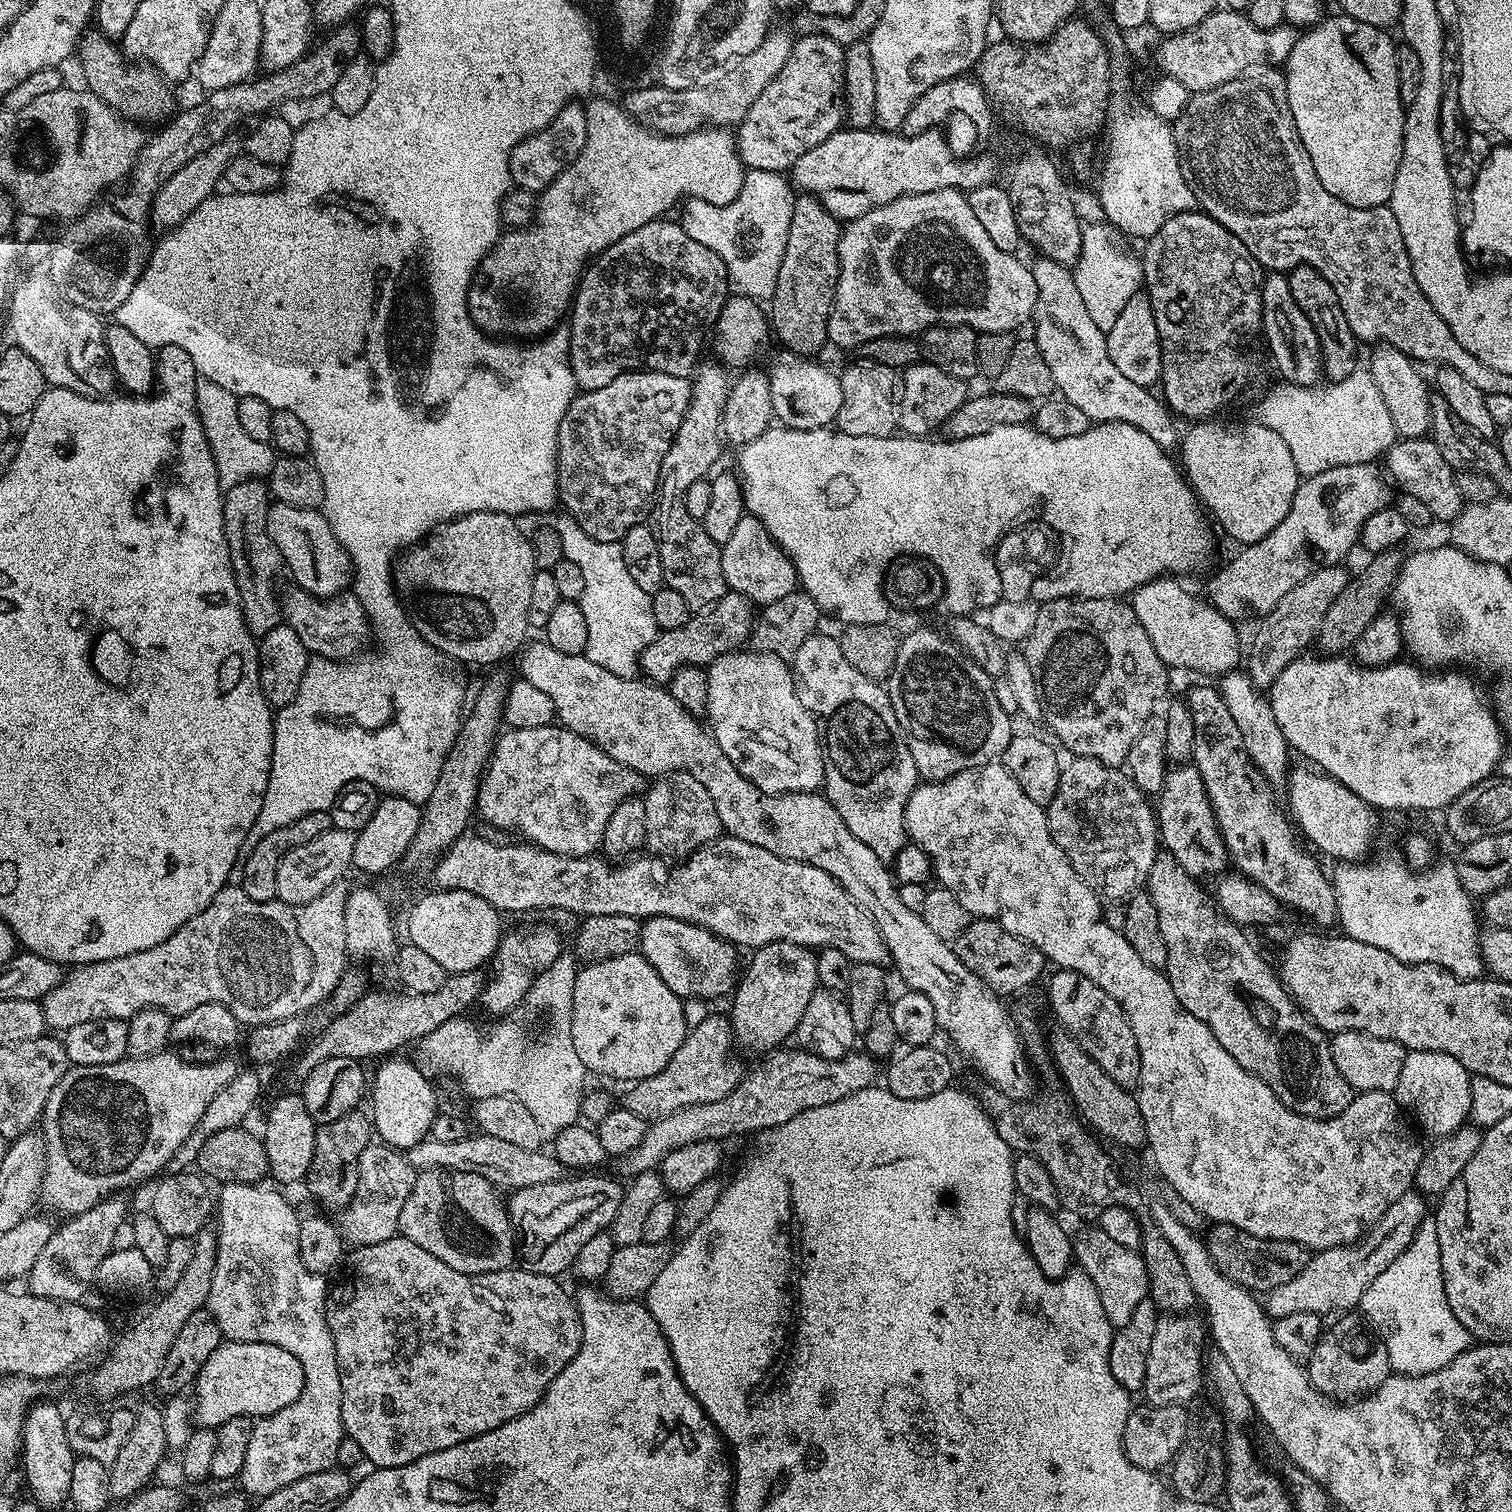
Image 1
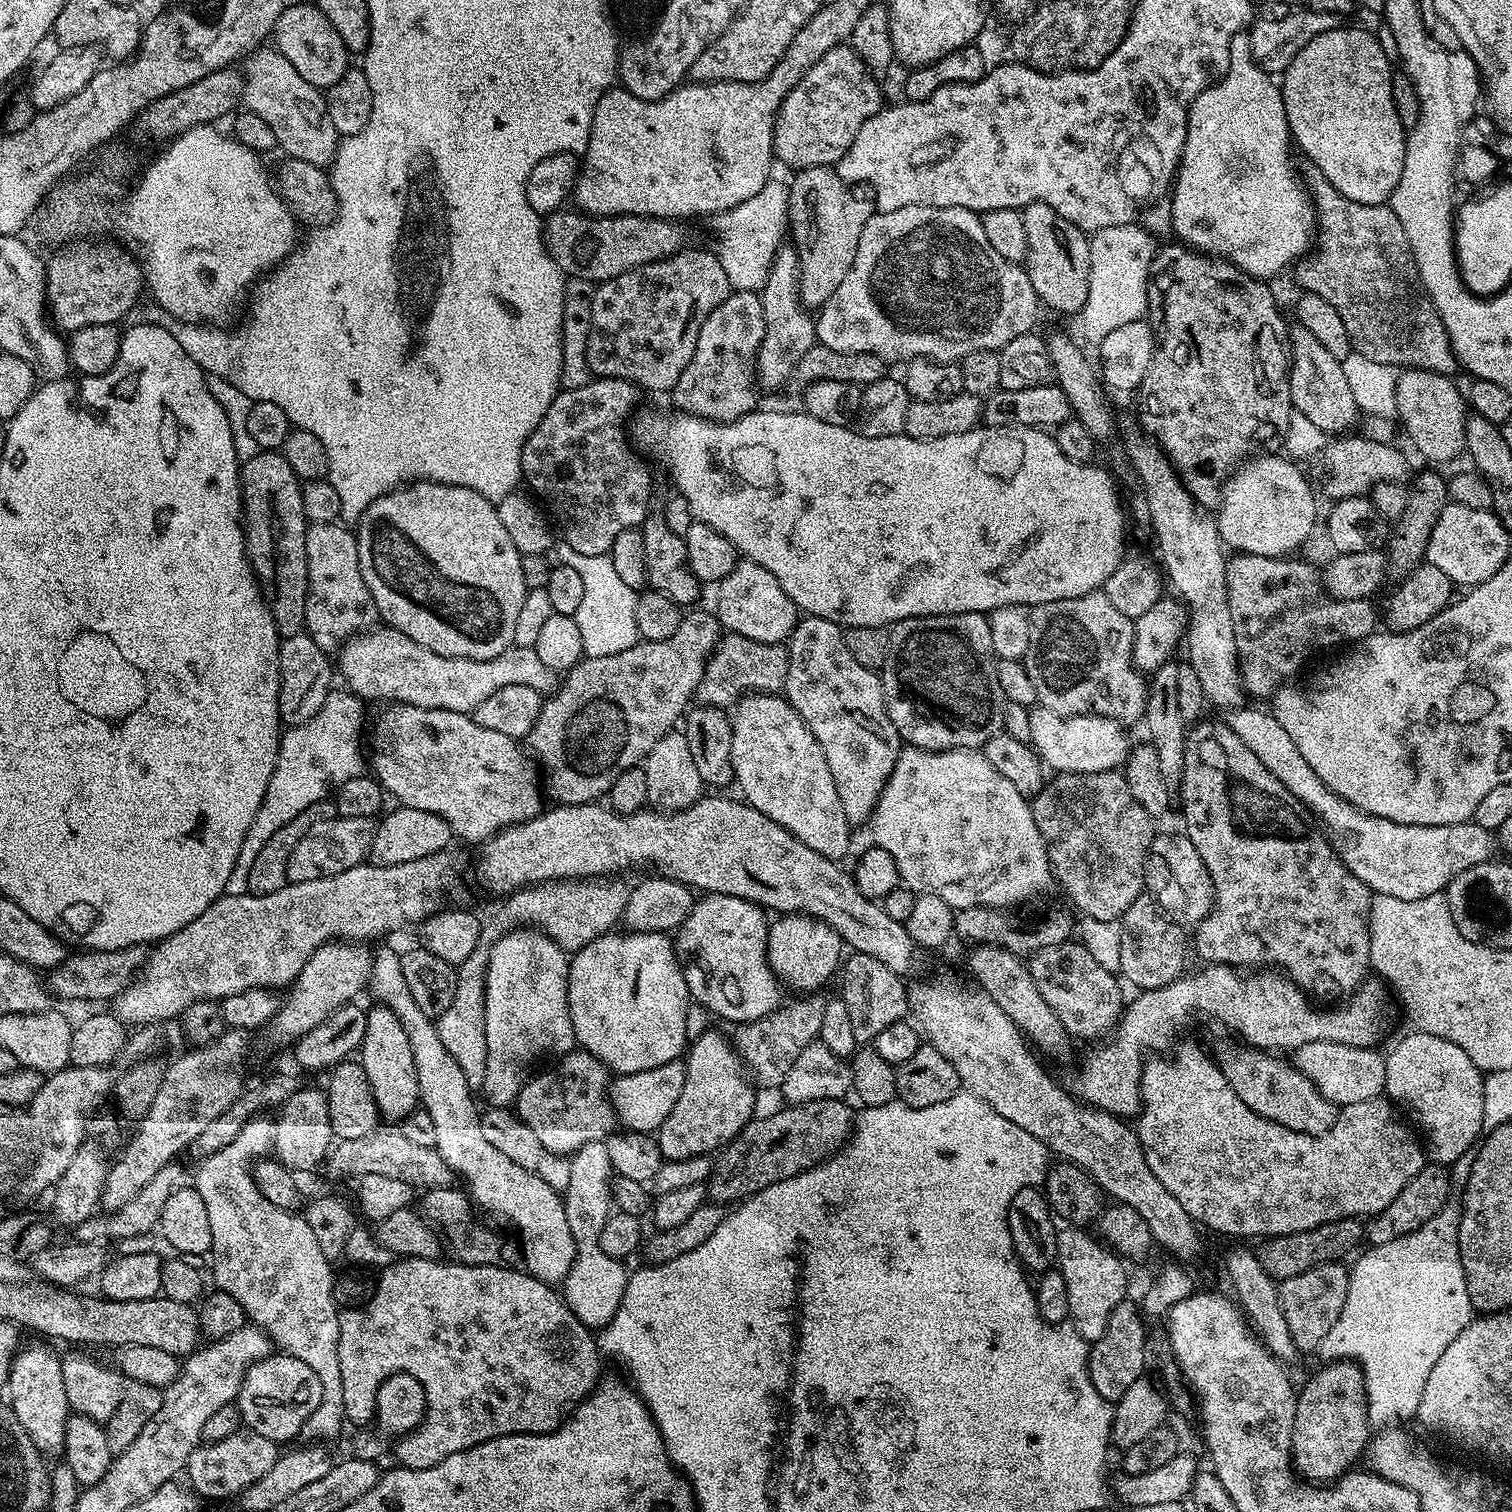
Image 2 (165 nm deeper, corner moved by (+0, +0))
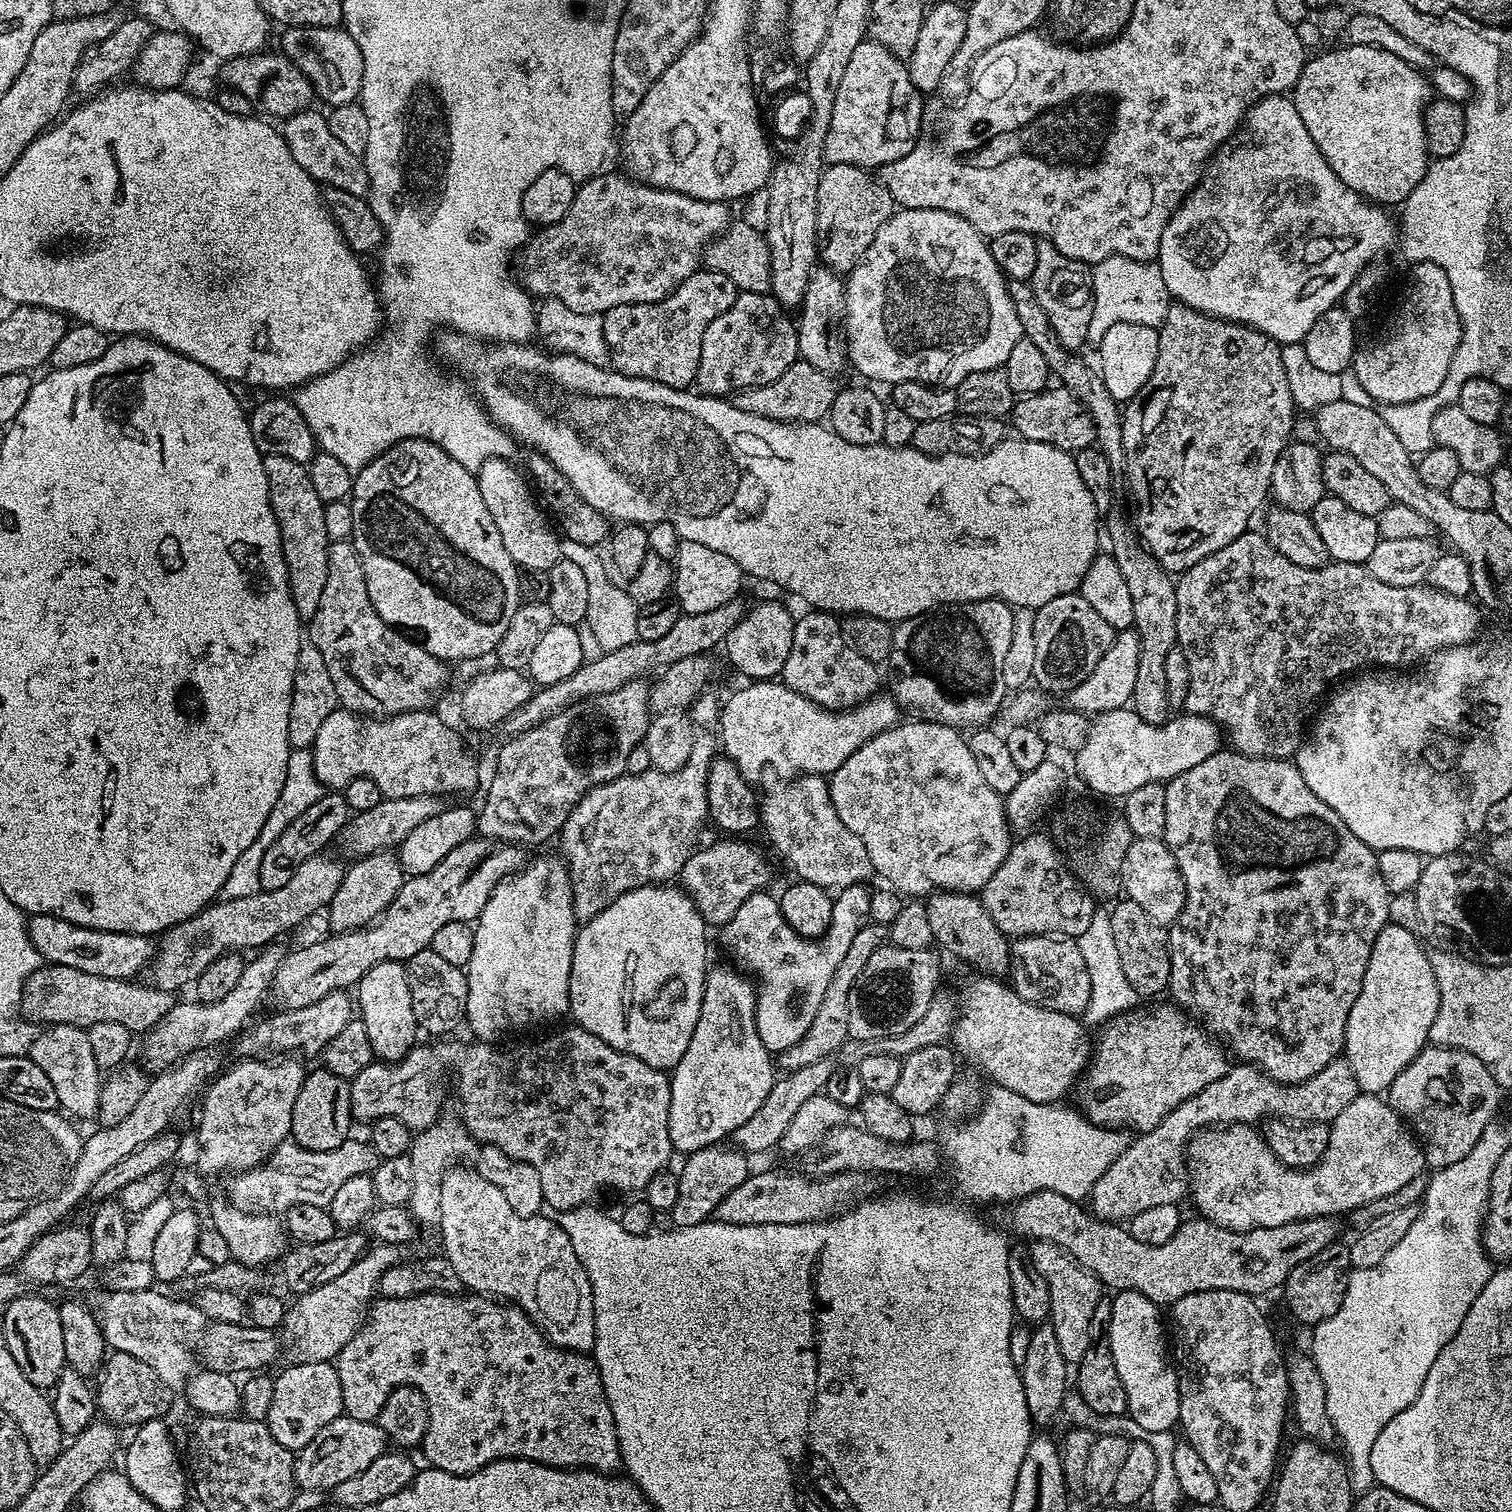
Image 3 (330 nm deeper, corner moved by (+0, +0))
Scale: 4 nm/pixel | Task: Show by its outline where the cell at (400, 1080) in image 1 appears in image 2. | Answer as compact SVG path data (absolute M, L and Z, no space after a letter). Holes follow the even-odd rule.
M383 1006L367 1009L366 1038L358 1053L358 1062L370 1078L370 1090L374 1090L374 1102L381 1117L388 1122L405 1120L420 1104L418 1074L414 1070L414 1053L410 1050L410 1038L402 1030L402 1022Z

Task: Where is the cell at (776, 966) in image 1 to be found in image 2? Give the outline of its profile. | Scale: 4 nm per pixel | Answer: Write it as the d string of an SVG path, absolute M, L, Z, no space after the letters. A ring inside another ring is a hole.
M780 914L769 923L768 941L766 942L766 954L768 955L768 965L772 967L772 973L776 975L781 985L793 988L796 994L816 994L821 991L820 987L831 978L837 975L842 964L840 951L845 951L846 945L840 939L839 934L826 922L822 922L813 916L801 916L799 914Z

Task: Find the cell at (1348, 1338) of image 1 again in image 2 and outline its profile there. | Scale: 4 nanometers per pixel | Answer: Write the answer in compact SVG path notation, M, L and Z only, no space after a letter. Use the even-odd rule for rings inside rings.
M1334 1360L1323 1365L1299 1389L1292 1427L1292 1466L1301 1481L1324 1486L1335 1482L1353 1467L1356 1459L1365 1455L1370 1439L1368 1395L1360 1365L1350 1360Z

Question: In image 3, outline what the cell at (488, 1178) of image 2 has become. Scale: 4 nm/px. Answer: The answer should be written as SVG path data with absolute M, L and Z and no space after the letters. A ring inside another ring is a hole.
M453 1166L449 1168L440 1183L438 1199L440 1199L440 1240L444 1243L442 1252L450 1262L450 1266L454 1266L461 1285L469 1293L495 1298L501 1302L515 1304L516 1307L521 1308L528 1317L540 1325L545 1338L553 1348L567 1348L570 1352L591 1353L596 1335L594 1334L594 1298L592 1297L590 1278L586 1274L578 1254L574 1254L574 1246L570 1246L570 1238L566 1234L566 1230L562 1230L560 1223L555 1219L547 1220L544 1214L535 1216L518 1215L510 1206L510 1202L506 1202L506 1194L502 1194L502 1190L498 1190L498 1186L493 1186L491 1182L486 1182L486 1178L482 1178L482 1174L478 1174L475 1167L472 1166Z

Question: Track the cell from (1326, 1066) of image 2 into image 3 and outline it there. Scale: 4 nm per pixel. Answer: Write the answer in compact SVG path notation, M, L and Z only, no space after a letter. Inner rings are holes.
M1338 1058L1330 1062L1324 1070L1318 1070L1314 1078L1310 1078L1301 1084L1279 1084L1276 1080L1271 1080L1265 1072L1261 1072L1252 1062L1236 1062L1233 1068L1221 1071L1218 1082L1210 1082L1206 1090L1198 1090L1194 1098L1186 1098L1182 1106L1170 1110L1166 1118L1154 1130L1141 1132L1129 1143L1128 1148L1117 1160L1110 1162L1106 1174L1098 1178L1098 1182L1093 1186L1090 1193L1090 1211L1099 1220L1110 1220L1113 1222L1127 1222L1134 1214L1142 1214L1142 1210L1150 1210L1154 1206L1166 1206L1167 1204L1179 1205L1180 1199L1187 1197L1190 1192L1190 1169L1186 1163L1186 1149L1188 1141L1197 1132L1211 1128L1213 1126L1223 1126L1225 1124L1250 1124L1255 1125L1259 1116L1267 1117L1275 1114L1289 1122L1315 1122L1318 1124L1328 1124L1354 1098L1361 1095L1358 1082L1354 1078L1354 1070L1350 1070L1347 1060Z

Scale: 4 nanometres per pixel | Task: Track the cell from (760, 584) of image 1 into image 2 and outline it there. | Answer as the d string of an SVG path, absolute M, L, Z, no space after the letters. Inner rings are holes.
M737 559L734 570L715 585L716 608L714 615L721 629L750 638L763 644L784 644L796 628L798 609L796 603L778 586L778 578L753 560Z

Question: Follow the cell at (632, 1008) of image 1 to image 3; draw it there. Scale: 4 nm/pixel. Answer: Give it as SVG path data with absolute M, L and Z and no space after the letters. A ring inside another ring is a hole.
M647 884L622 894L606 910L587 921L577 931L570 966L568 1010L579 1027L602 1038L606 1046L642 1058L646 1066L671 1070L682 1062L698 1014L702 1010L704 979L708 976L708 936L702 914L688 893L679 886Z

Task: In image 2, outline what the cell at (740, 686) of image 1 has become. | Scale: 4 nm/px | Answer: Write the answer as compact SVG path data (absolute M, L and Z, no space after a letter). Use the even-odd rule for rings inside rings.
M749 694L735 705L732 722L732 765L736 771L734 780L744 791L743 799L766 814L778 826L810 846L818 854L837 862L843 861L852 844L850 825L838 798L838 786L834 786L834 774L826 766L826 754L818 746L818 738L806 726L806 722L780 694Z

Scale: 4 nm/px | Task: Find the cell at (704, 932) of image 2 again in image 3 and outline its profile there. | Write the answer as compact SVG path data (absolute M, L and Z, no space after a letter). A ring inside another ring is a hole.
M862 883L839 889L832 902L830 926L826 934L815 938L799 936L790 922L782 918L779 899L770 893L765 890L750 894L719 932L725 950L737 960L733 961L754 977L758 1034L768 1052L779 1054L810 1030L810 1022L814 1022L814 1014L822 1006L826 986L830 986L830 978L834 978L834 970L838 970L850 942L858 930L869 927L872 888Z

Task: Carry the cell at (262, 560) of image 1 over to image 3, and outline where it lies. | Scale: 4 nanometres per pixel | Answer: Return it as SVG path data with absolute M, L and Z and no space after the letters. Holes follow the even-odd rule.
M265 456L264 469L266 470L266 482L270 486L270 506L274 510L274 518L278 522L278 530L282 538L282 554L290 578L290 594L294 598L294 606L298 606L301 621L311 622L318 610L318 602L322 602L322 590L326 590L328 545L330 541L326 534L325 502L314 490L308 468L303 464L294 462L294 458Z

